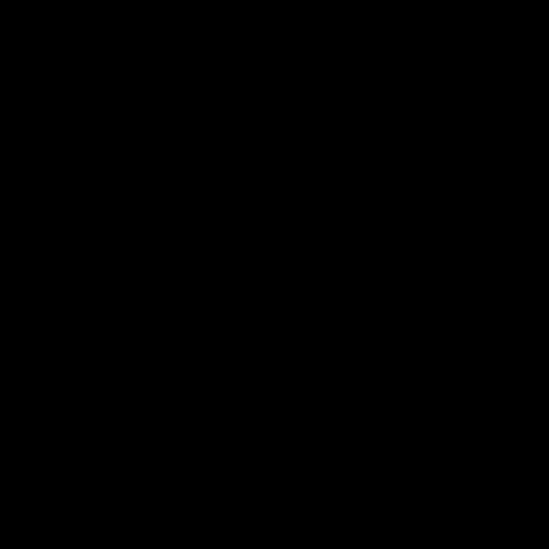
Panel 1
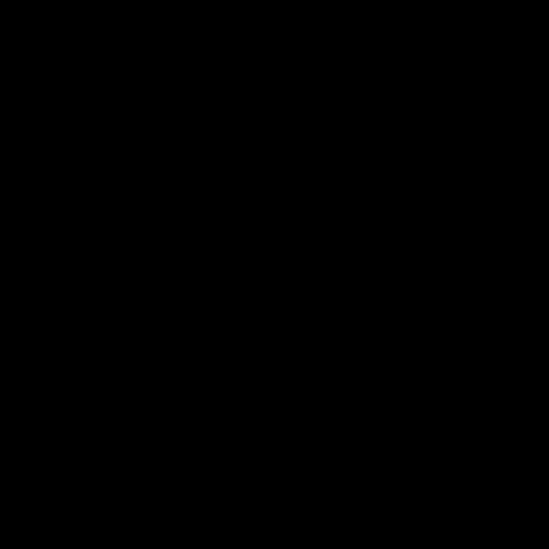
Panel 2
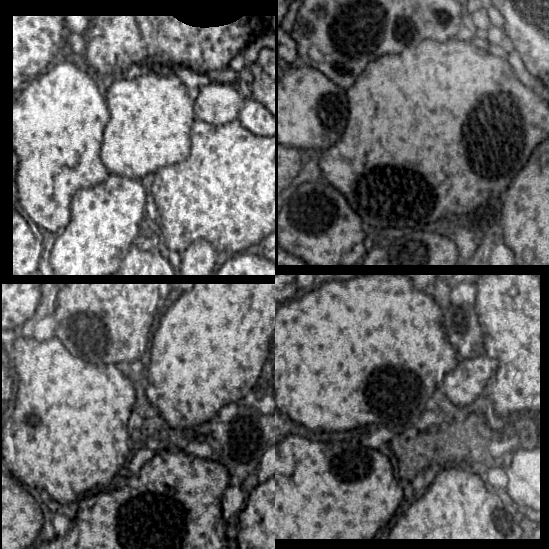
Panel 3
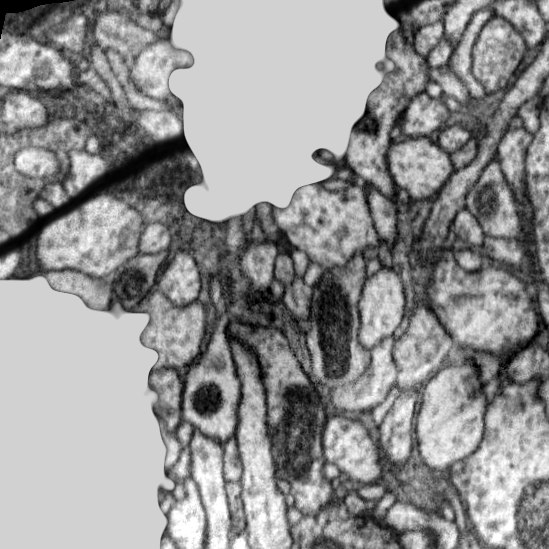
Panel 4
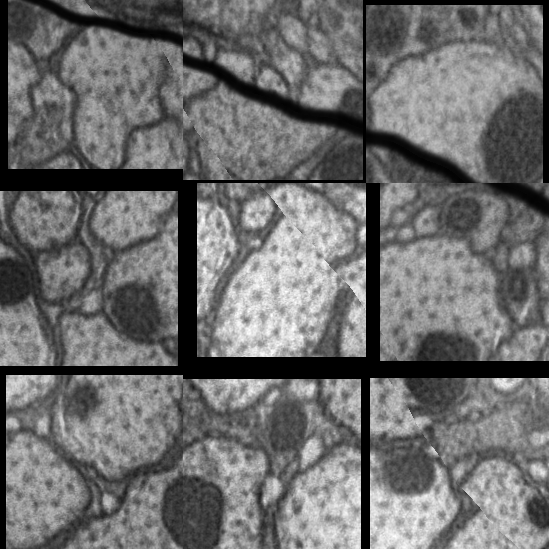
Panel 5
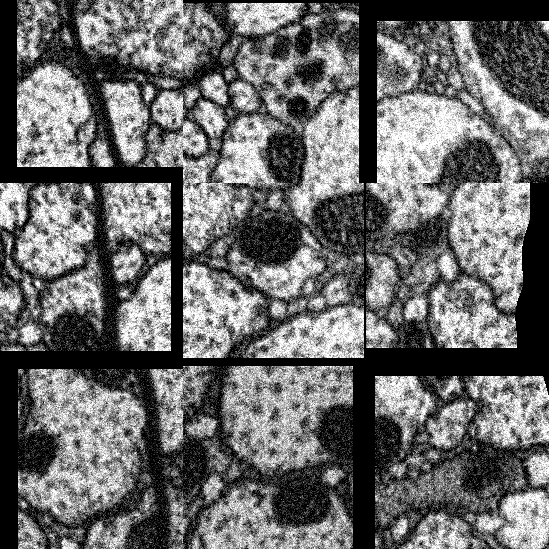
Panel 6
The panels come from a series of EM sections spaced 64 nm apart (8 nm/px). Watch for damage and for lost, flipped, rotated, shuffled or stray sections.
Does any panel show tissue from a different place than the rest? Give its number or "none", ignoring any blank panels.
4

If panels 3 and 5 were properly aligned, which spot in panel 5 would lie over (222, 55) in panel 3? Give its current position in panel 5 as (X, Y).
(240, 16)

